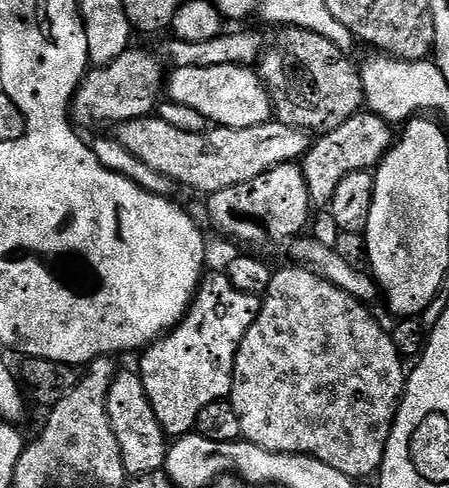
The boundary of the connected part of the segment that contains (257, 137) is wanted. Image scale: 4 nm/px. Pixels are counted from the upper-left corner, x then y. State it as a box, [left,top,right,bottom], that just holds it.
[116,114,311,194]

